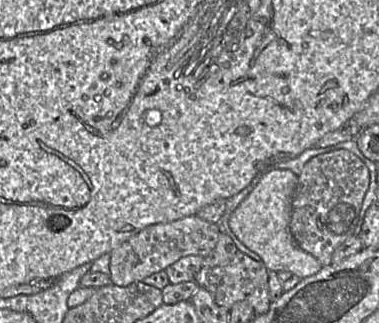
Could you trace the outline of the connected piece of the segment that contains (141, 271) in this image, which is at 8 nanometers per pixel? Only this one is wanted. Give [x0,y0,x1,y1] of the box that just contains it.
[109,215,219,286]

